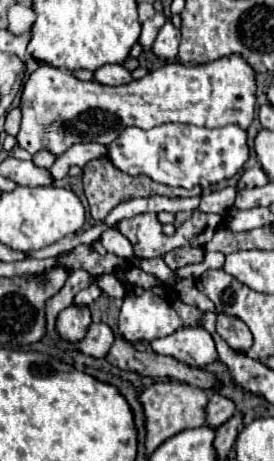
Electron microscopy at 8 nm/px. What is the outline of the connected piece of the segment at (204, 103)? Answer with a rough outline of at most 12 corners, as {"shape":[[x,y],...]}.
{"shape":[[230,54],[124,86],[40,64],[18,146],[58,156],[162,122],[248,130],[256,70]]}

